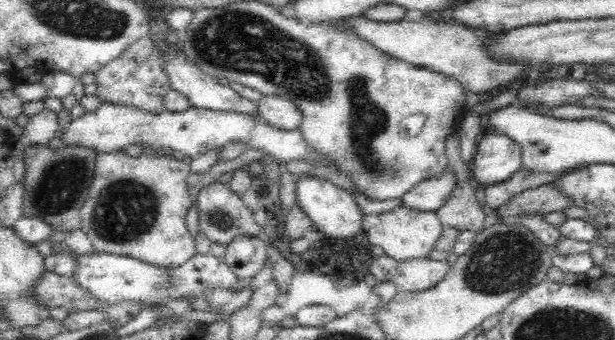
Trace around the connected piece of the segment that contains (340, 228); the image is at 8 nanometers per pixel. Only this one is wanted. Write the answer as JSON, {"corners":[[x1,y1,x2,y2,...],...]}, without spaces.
{"corners":[[300,174,294,178,295,204,310,217,312,224,316,225,317,230,332,238,350,238,358,232,363,232,362,215,352,193,335,185,327,178,319,177,314,174]]}

